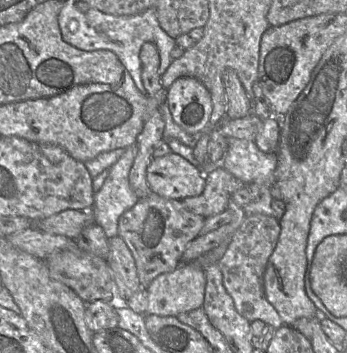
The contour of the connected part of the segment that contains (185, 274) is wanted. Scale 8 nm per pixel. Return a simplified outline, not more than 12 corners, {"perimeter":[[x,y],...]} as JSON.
{"perimeter":[[230,197],[233,232],[198,260],[147,287],[146,313],[175,316],[203,306],[204,268],[218,263],[245,218]]}

